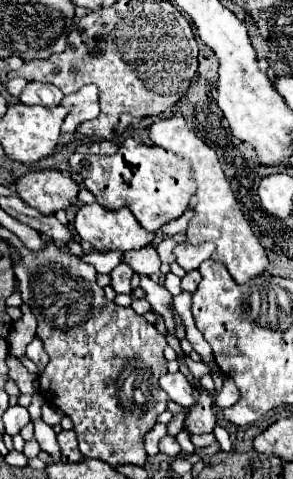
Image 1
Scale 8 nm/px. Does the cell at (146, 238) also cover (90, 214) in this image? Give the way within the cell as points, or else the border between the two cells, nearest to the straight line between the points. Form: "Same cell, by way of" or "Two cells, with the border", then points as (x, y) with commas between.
Same cell, by way of (123, 235), (117, 231)

